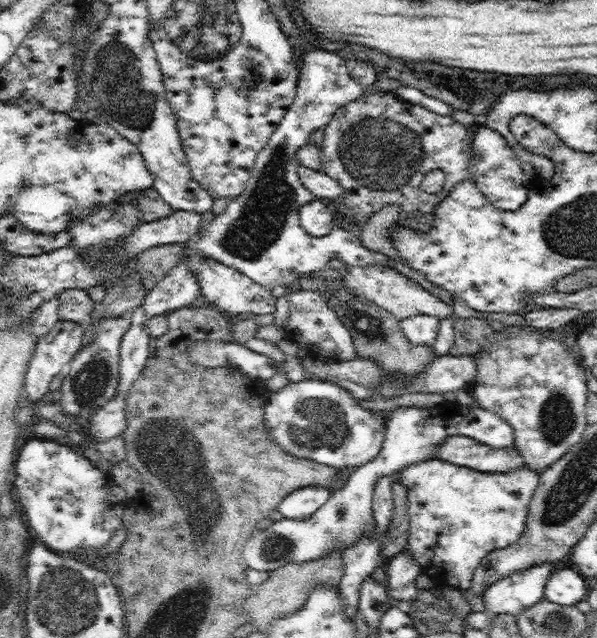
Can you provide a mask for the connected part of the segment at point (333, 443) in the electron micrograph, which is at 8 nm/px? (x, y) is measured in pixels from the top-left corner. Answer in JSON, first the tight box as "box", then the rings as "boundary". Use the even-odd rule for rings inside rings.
{"box":[264,380,386,470],"boundary":[[[307,380],[289,382],[283,388],[270,392],[264,407],[266,430],[289,455],[315,461],[340,470],[350,470],[372,461],[381,451],[386,432],[386,415],[373,413],[364,408],[351,392],[327,380]]]}

